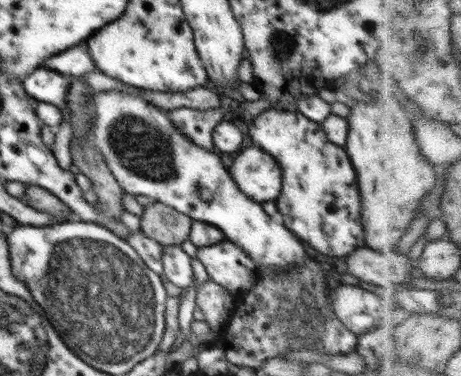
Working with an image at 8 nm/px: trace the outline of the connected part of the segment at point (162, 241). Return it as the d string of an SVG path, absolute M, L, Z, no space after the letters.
M151 202L141 214L140 231L160 245L182 245L189 238L192 220L161 202Z

